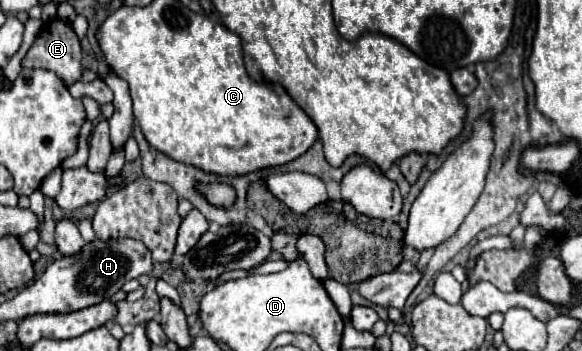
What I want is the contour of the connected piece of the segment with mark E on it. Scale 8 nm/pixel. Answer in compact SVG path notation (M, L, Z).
M60 18L48 22L30 46L22 66L52 70L66 82L66 86L78 82L82 76L82 50L70 24Z

